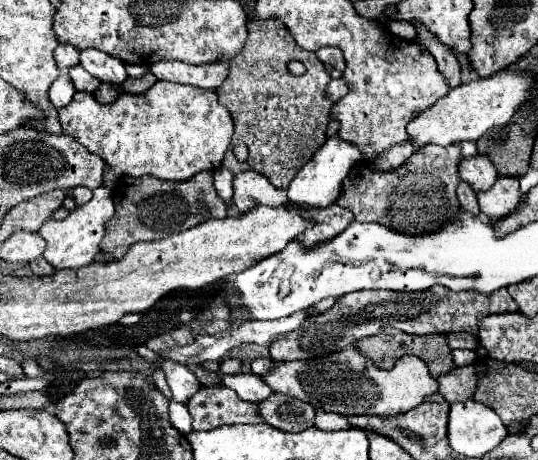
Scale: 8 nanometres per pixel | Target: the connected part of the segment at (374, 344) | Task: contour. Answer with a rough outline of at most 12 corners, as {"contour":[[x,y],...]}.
{"contour":[[394,327],[354,347],[380,369],[416,355],[432,377],[454,369],[440,333],[410,335]]}

